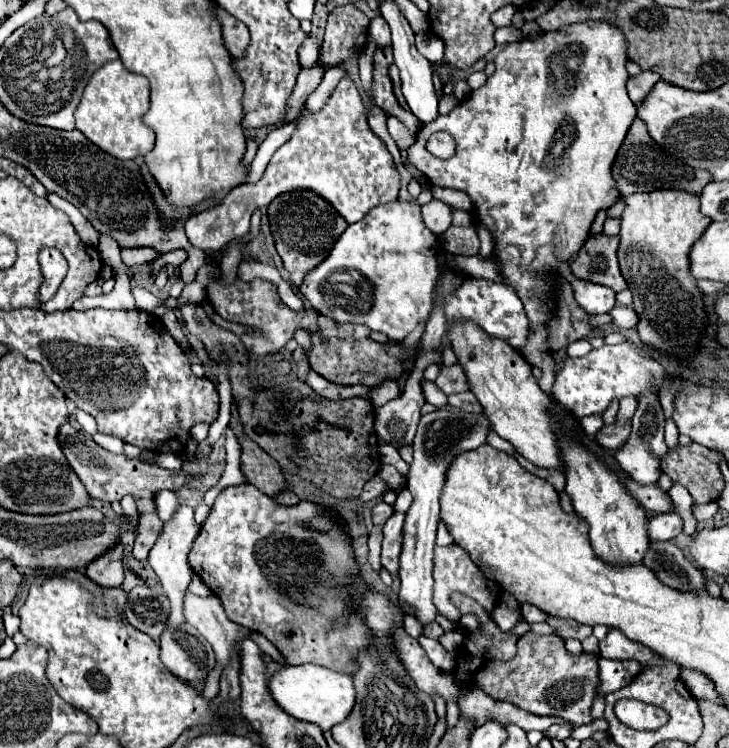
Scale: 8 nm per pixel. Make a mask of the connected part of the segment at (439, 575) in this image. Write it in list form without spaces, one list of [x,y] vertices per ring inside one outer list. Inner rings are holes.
[[[449,544],[449,546],[435,546],[435,554],[433,554],[433,564],[435,564],[435,570],[433,570],[433,578],[435,578],[435,594],[433,594],[433,600],[435,600],[435,606],[439,613],[443,615],[449,621],[458,621],[462,614],[453,606],[451,602],[451,594],[453,592],[461,592],[473,600],[477,600],[485,610],[487,614],[491,616],[493,614],[493,608],[497,606],[499,602],[499,596],[501,596],[501,588],[493,582],[493,580],[487,580],[485,574],[477,568],[477,564],[469,558],[467,550],[463,550],[461,546],[457,544]]]

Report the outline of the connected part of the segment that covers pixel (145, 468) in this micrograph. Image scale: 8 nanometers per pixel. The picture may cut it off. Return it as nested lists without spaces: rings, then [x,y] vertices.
[[[63,424],[59,428],[57,440],[61,444],[61,450],[63,450],[69,466],[79,476],[79,480],[83,482],[83,486],[87,488],[91,498],[113,502],[113,500],[121,500],[125,494],[135,496],[137,512],[141,514],[141,524],[139,524],[139,534],[135,538],[132,554],[138,561],[147,560],[149,551],[153,548],[153,544],[155,544],[155,540],[161,532],[161,524],[163,524],[157,518],[153,494],[157,490],[163,490],[163,488],[179,490],[189,480],[189,474],[185,470],[165,470],[165,468],[159,468],[159,466],[151,466],[151,464],[145,464],[145,462],[137,462],[137,460],[129,460],[125,456],[111,454],[111,452],[103,450],[101,446],[97,446],[91,440],[91,436],[75,430],[69,424]]]

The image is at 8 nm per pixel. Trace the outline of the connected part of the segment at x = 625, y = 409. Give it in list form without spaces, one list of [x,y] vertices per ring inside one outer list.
[[[634,396],[623,398],[619,402],[619,414],[617,414],[617,422],[629,422],[637,409],[638,402]]]

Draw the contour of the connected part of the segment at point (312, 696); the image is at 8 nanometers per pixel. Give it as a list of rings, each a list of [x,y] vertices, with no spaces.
[[[301,664],[301,666],[285,666],[269,680],[269,688],[277,704],[291,716],[317,724],[323,732],[331,730],[335,724],[341,724],[355,706],[355,688],[353,678],[349,674],[333,672],[323,666]]]

